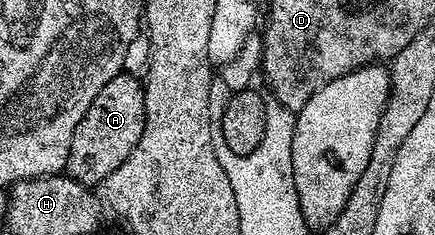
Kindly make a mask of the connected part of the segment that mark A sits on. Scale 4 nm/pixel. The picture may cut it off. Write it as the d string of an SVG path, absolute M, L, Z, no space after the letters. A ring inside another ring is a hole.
M121 71L105 86L93 102L89 102L89 110L85 110L85 118L77 126L73 134L73 142L69 150L69 158L65 169L66 175L84 186L99 186L104 180L133 154L133 146L141 142L141 134L145 130L145 94L144 81L137 76Z

